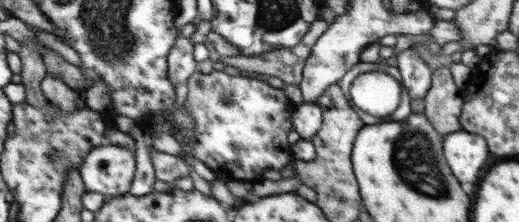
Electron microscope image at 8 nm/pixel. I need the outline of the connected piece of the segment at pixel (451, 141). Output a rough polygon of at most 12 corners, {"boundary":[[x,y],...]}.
{"boundary":[[460,130],[444,137],[446,161],[476,183],[488,161],[486,138]]}

